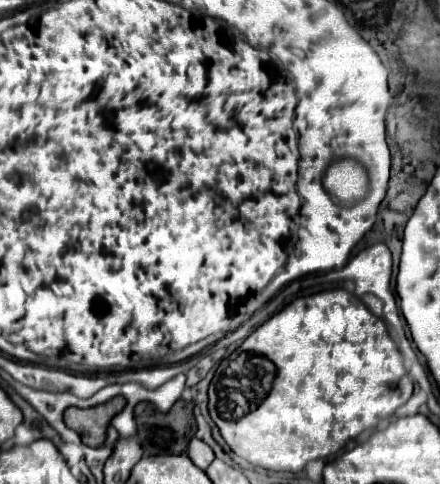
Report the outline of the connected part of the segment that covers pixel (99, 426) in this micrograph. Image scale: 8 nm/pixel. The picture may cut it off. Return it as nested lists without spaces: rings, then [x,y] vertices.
[[[116,396],[114,400],[108,400],[104,404],[92,406],[92,408],[68,408],[64,412],[64,422],[68,428],[80,434],[82,442],[88,446],[100,446],[106,436],[106,426],[110,424],[112,416],[124,408],[126,400],[122,396]]]

